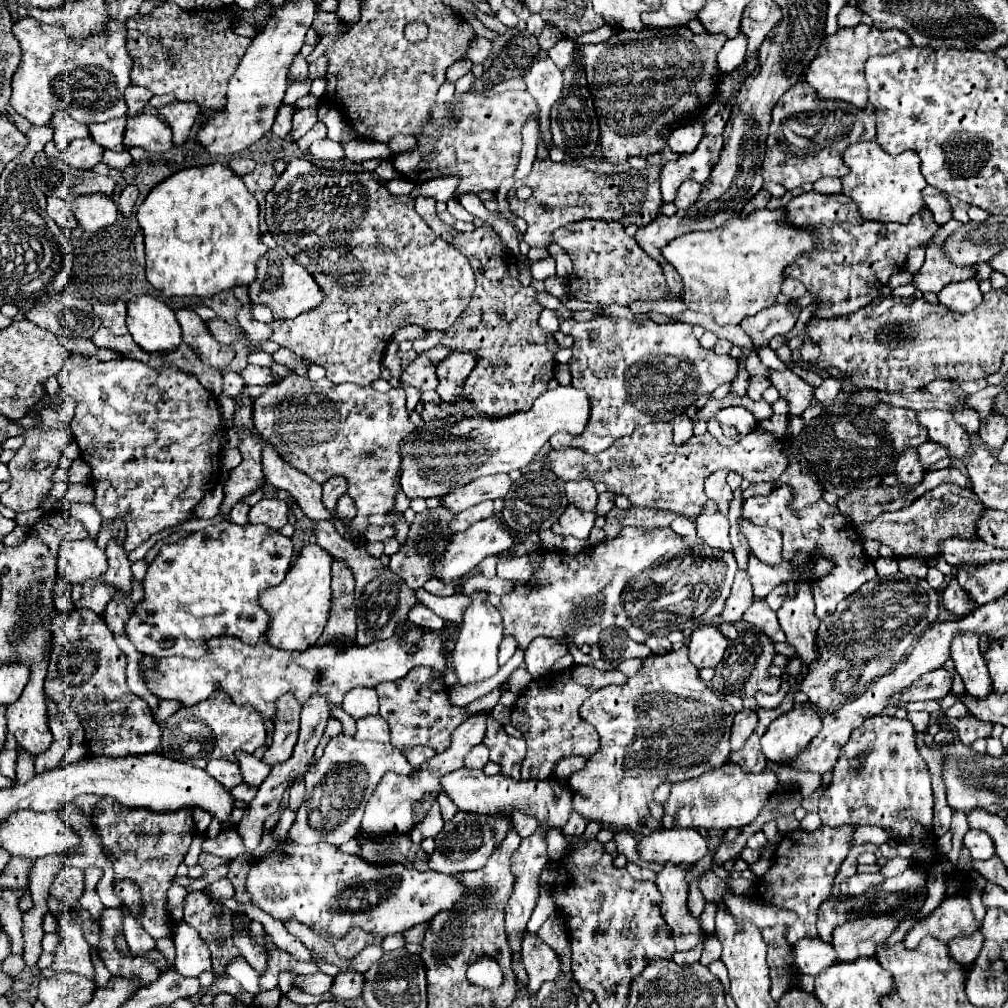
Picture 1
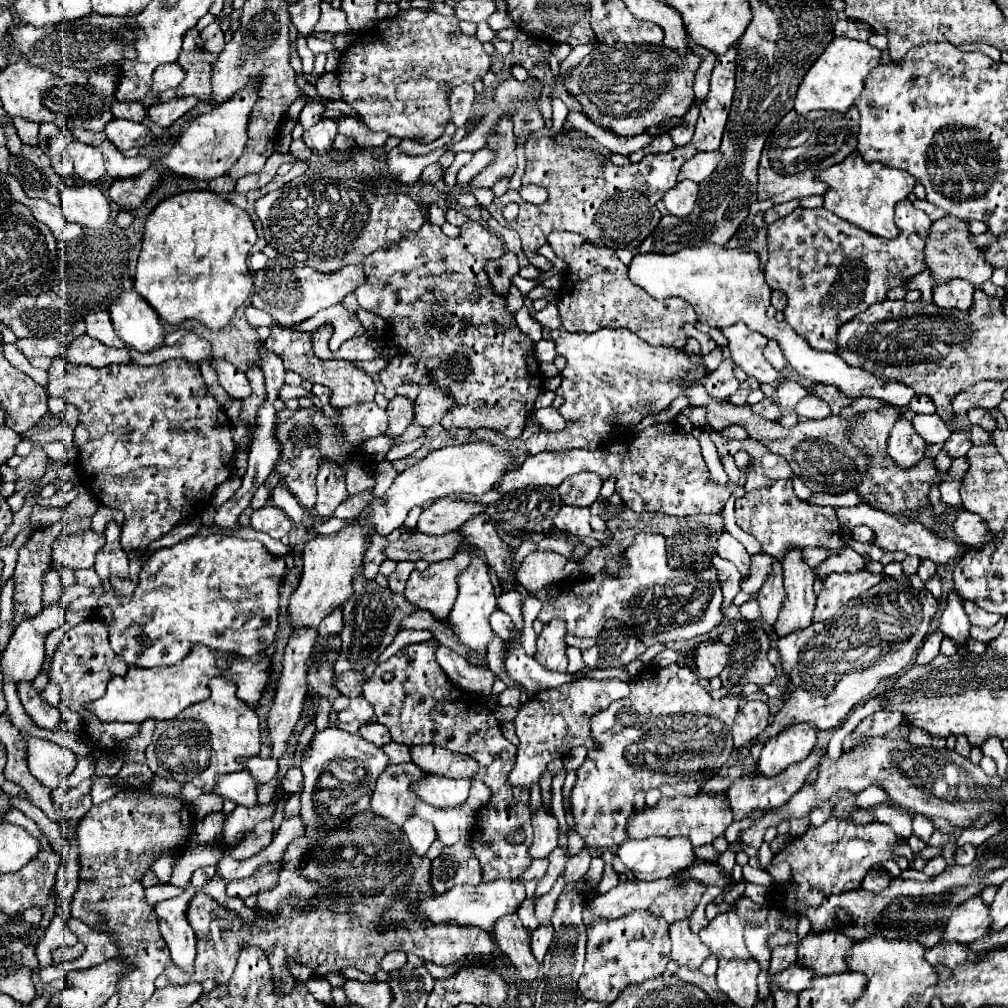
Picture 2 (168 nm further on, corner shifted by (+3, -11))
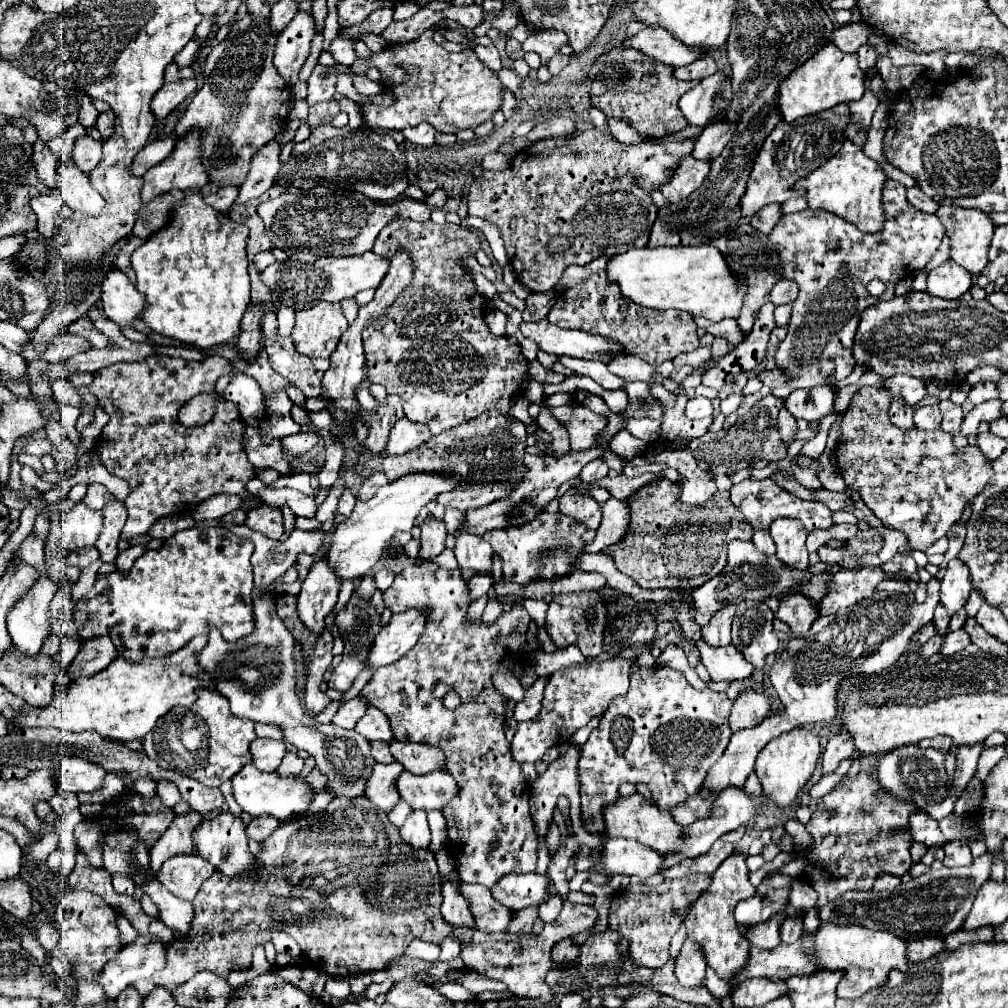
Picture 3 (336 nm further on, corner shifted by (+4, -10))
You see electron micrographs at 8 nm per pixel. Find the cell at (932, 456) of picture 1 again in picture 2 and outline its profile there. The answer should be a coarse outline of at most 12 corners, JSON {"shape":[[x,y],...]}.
{"shape":[[968,430],[952,432],[944,448],[954,458],[972,448]]}

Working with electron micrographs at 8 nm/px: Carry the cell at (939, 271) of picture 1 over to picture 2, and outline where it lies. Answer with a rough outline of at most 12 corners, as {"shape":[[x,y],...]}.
{"shape":[[944,216],[926,240],[936,282],[990,280],[970,226]]}

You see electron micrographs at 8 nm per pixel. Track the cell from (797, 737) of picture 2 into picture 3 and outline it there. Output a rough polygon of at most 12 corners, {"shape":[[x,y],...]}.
{"shape":[[787,731],[757,755],[763,793],[795,803],[813,775],[819,737]]}

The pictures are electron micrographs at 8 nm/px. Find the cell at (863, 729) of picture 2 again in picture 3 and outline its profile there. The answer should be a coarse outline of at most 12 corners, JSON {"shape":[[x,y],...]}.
{"shape":[[841,729],[823,753],[823,773],[833,773],[855,753],[855,741]]}

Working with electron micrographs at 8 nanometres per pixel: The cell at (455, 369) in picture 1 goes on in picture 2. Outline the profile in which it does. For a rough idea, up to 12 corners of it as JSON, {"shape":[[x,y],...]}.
{"shape":[[436,384],[422,386],[412,424],[440,422],[452,400]]}

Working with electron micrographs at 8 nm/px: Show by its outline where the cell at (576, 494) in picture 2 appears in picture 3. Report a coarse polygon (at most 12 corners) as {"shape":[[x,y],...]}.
{"shape":[[601,459],[587,463],[579,477],[585,483],[603,479],[609,471]]}

